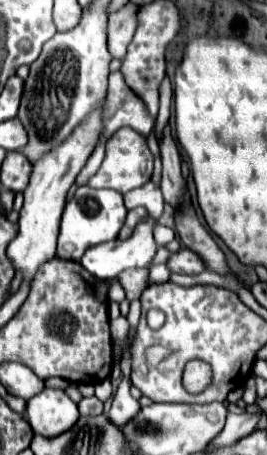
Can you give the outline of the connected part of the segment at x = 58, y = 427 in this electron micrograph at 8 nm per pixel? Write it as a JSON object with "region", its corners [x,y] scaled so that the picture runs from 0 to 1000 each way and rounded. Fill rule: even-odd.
{"region":[[[161,855],[101,881],[94,921],[124,938],[124,952],[213,960],[281,934],[296,903],[236,855]]]}

